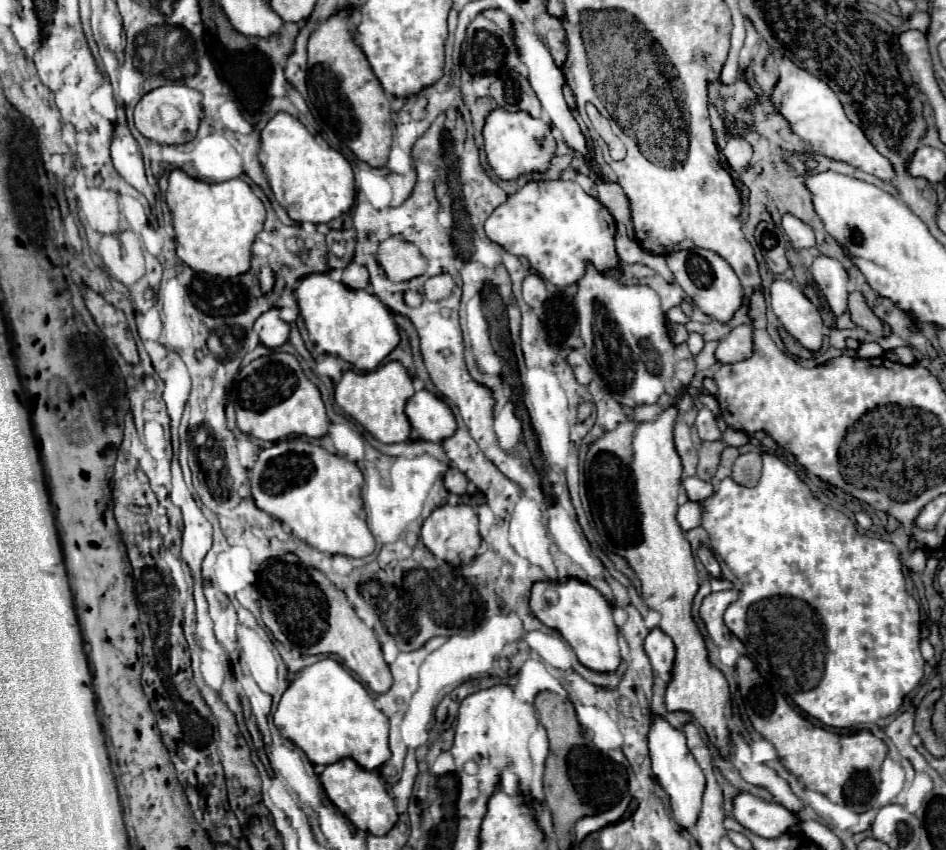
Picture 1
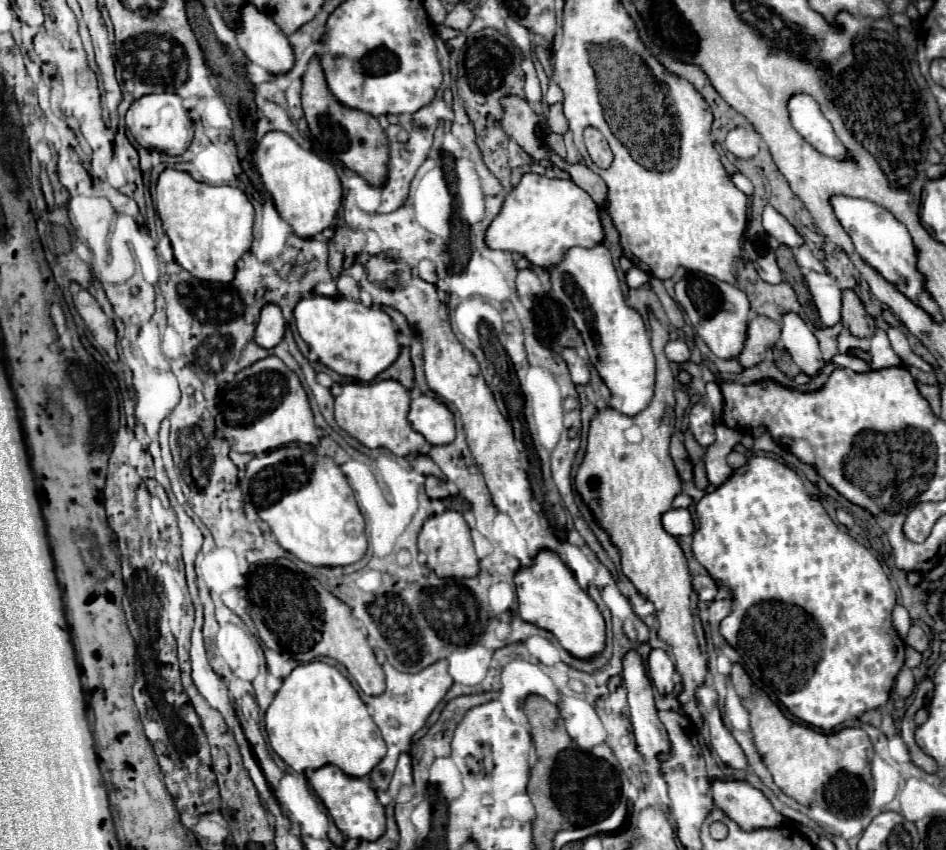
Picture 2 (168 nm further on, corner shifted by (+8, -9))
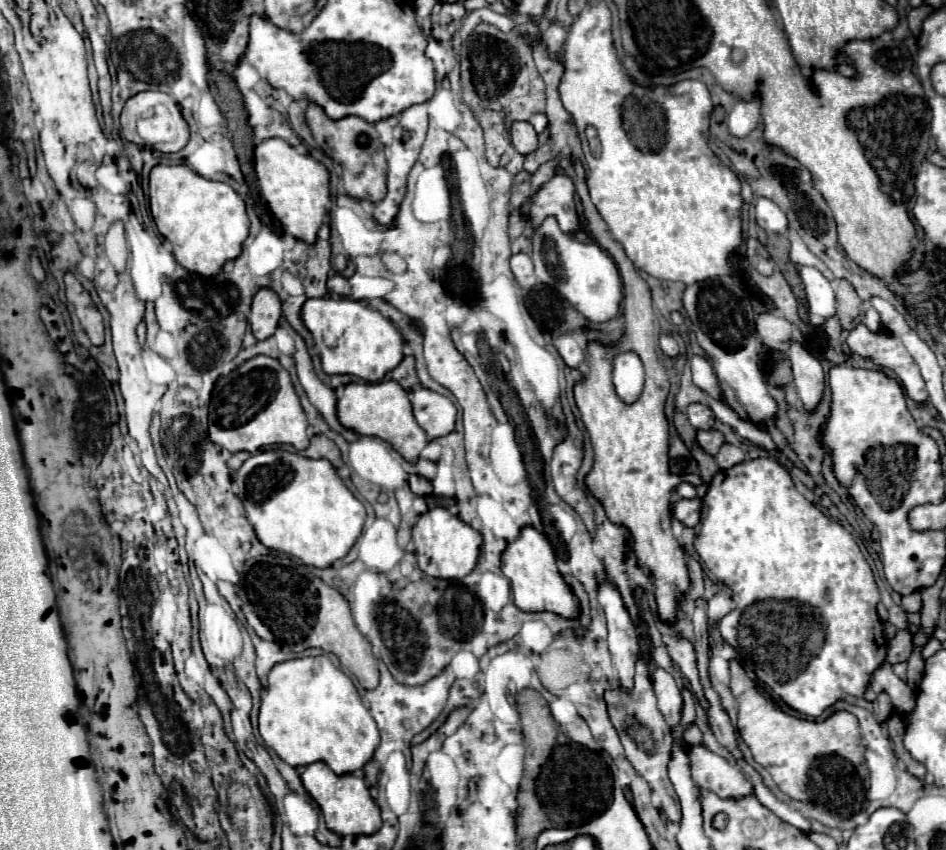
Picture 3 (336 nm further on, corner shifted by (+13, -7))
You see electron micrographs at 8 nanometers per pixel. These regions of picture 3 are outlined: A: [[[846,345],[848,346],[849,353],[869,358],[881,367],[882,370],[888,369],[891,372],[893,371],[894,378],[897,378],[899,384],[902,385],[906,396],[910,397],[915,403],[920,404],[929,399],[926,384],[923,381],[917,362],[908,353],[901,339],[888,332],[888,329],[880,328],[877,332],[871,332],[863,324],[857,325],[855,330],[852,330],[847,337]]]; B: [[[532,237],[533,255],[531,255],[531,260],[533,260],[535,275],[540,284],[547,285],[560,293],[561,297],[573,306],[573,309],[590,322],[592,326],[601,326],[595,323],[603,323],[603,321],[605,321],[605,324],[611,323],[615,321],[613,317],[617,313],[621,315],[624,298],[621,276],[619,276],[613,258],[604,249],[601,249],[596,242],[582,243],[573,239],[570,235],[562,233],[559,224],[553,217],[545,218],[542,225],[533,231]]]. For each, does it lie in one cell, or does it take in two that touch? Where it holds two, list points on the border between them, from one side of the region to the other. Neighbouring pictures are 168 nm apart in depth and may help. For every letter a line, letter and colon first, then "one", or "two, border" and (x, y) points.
A: one
B: one

